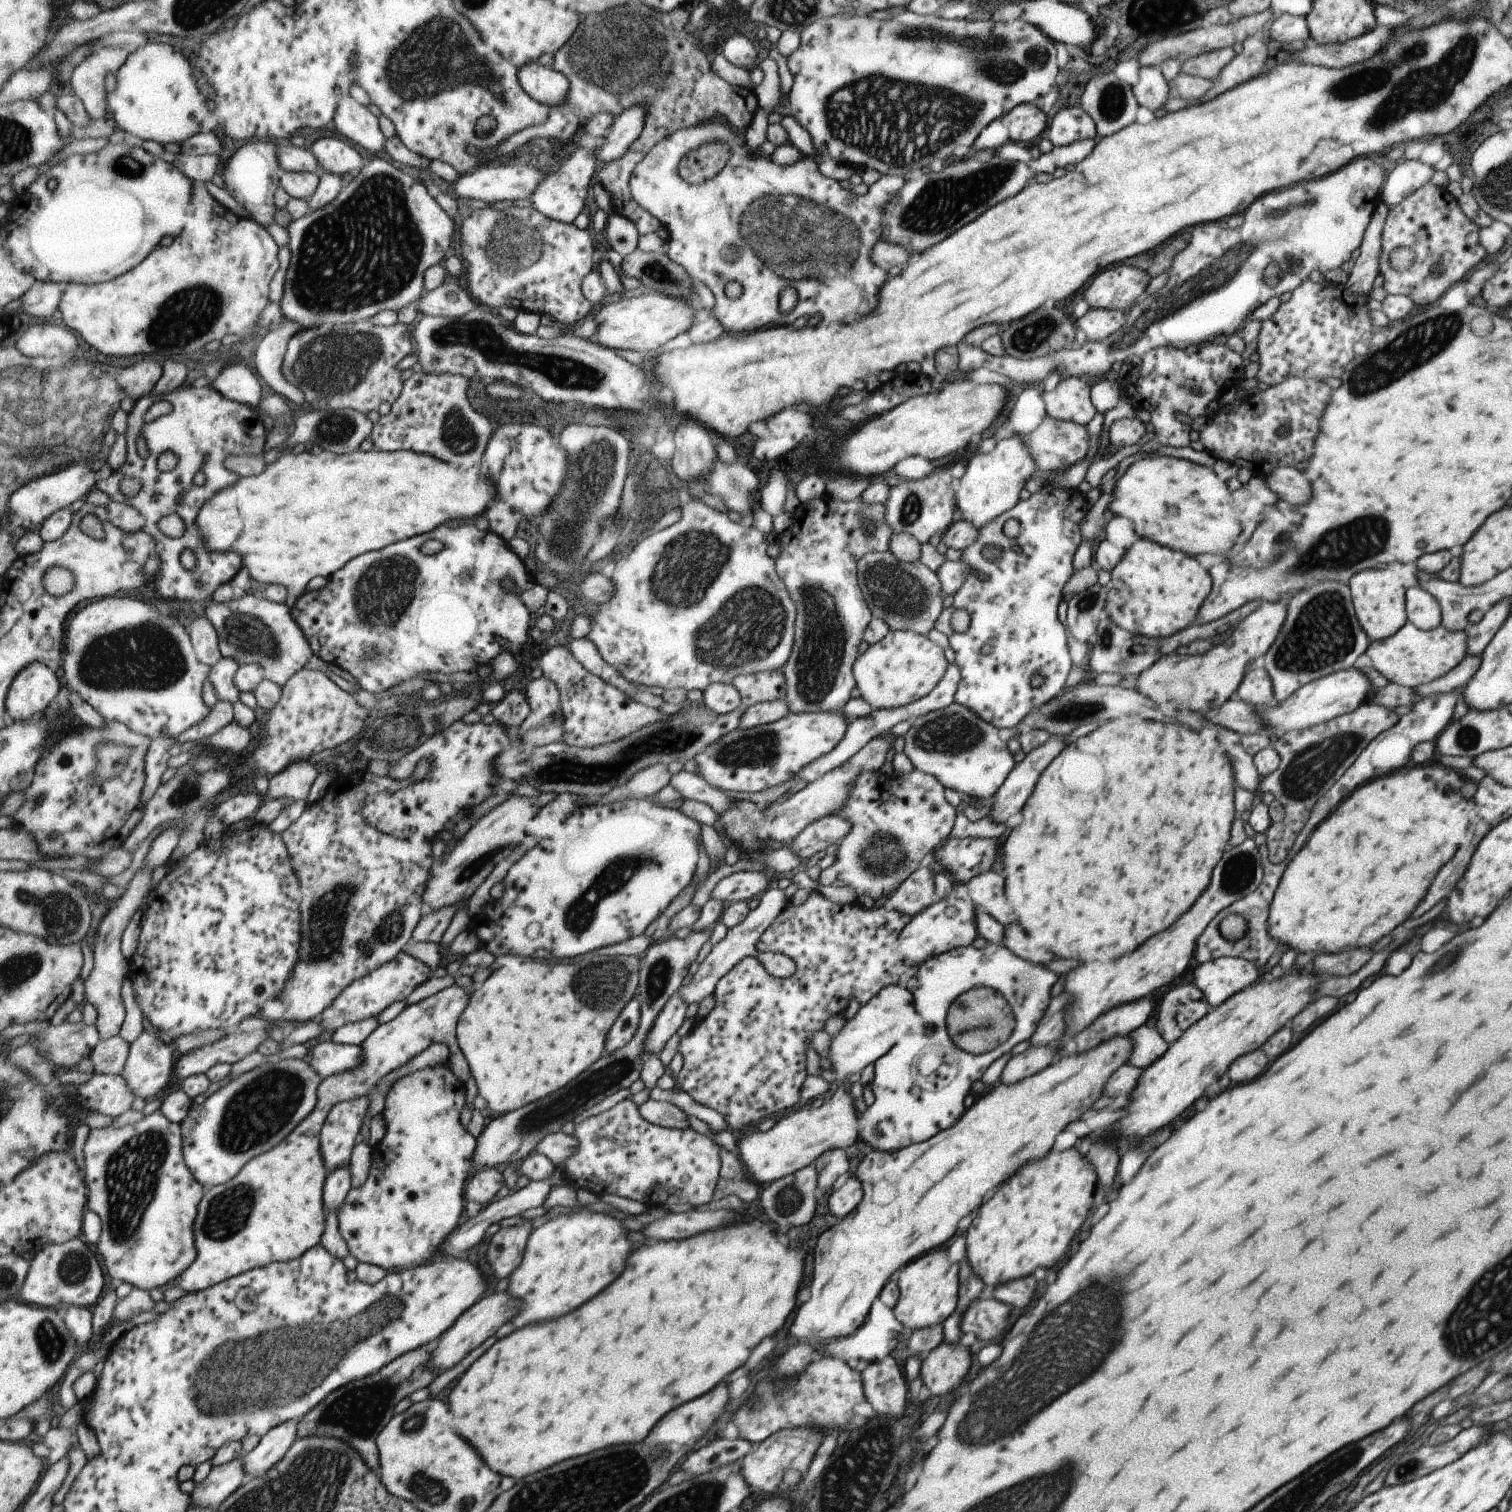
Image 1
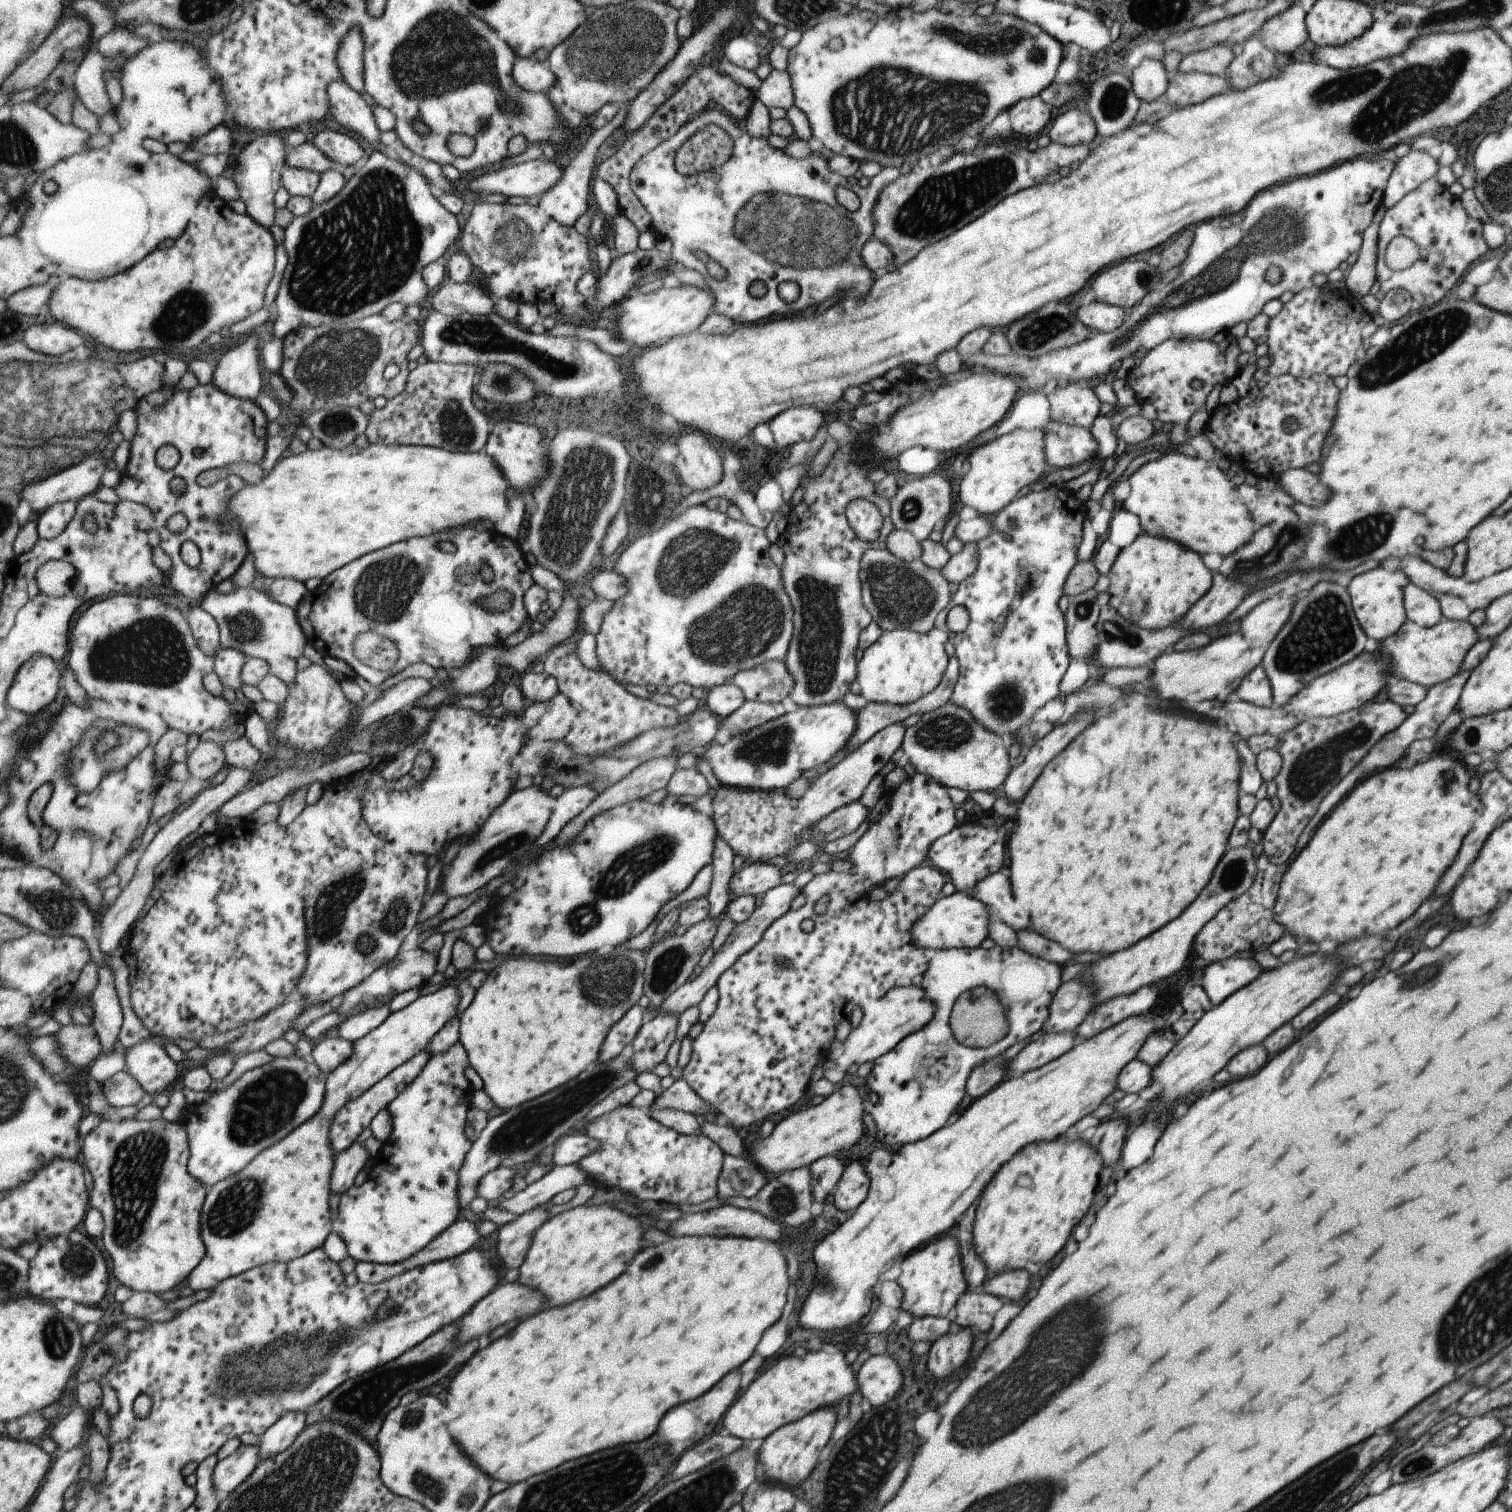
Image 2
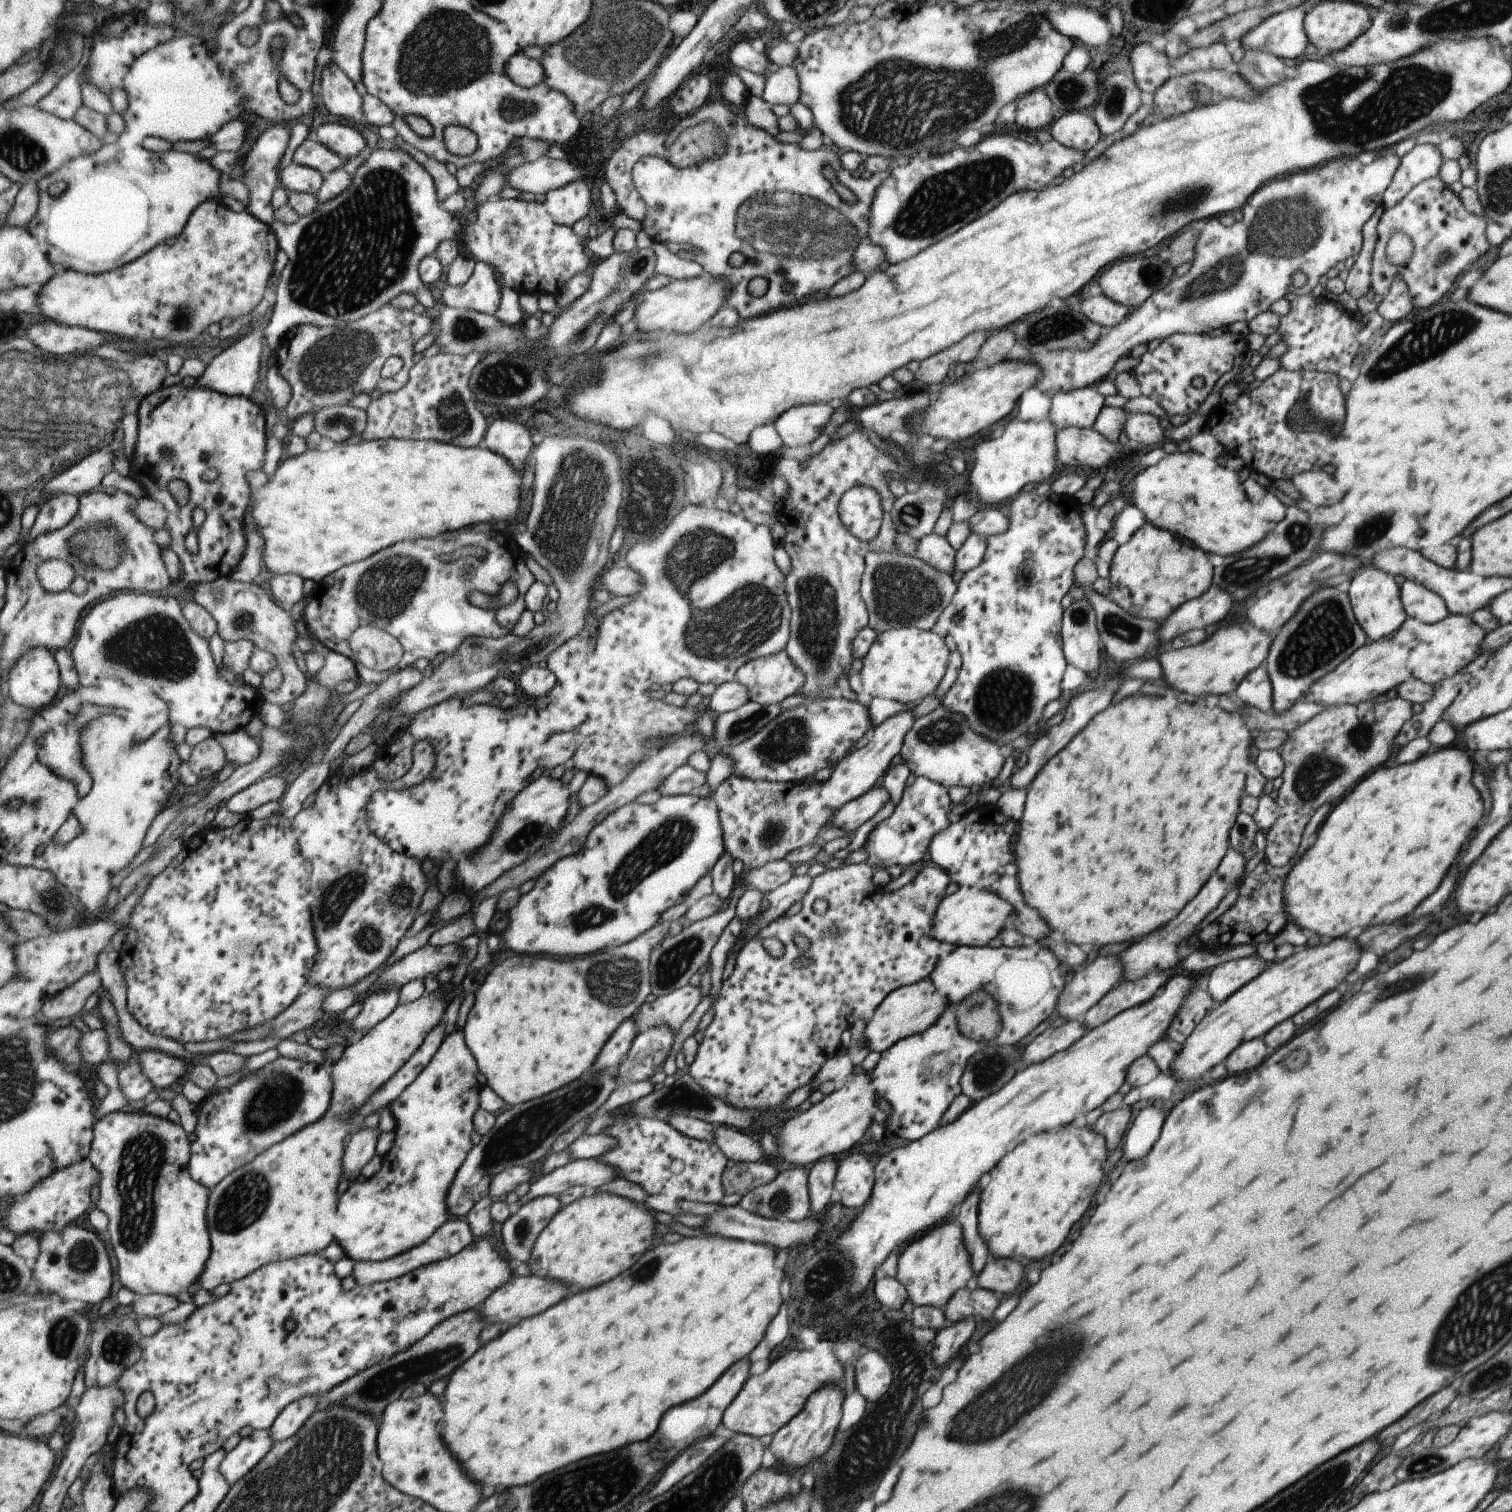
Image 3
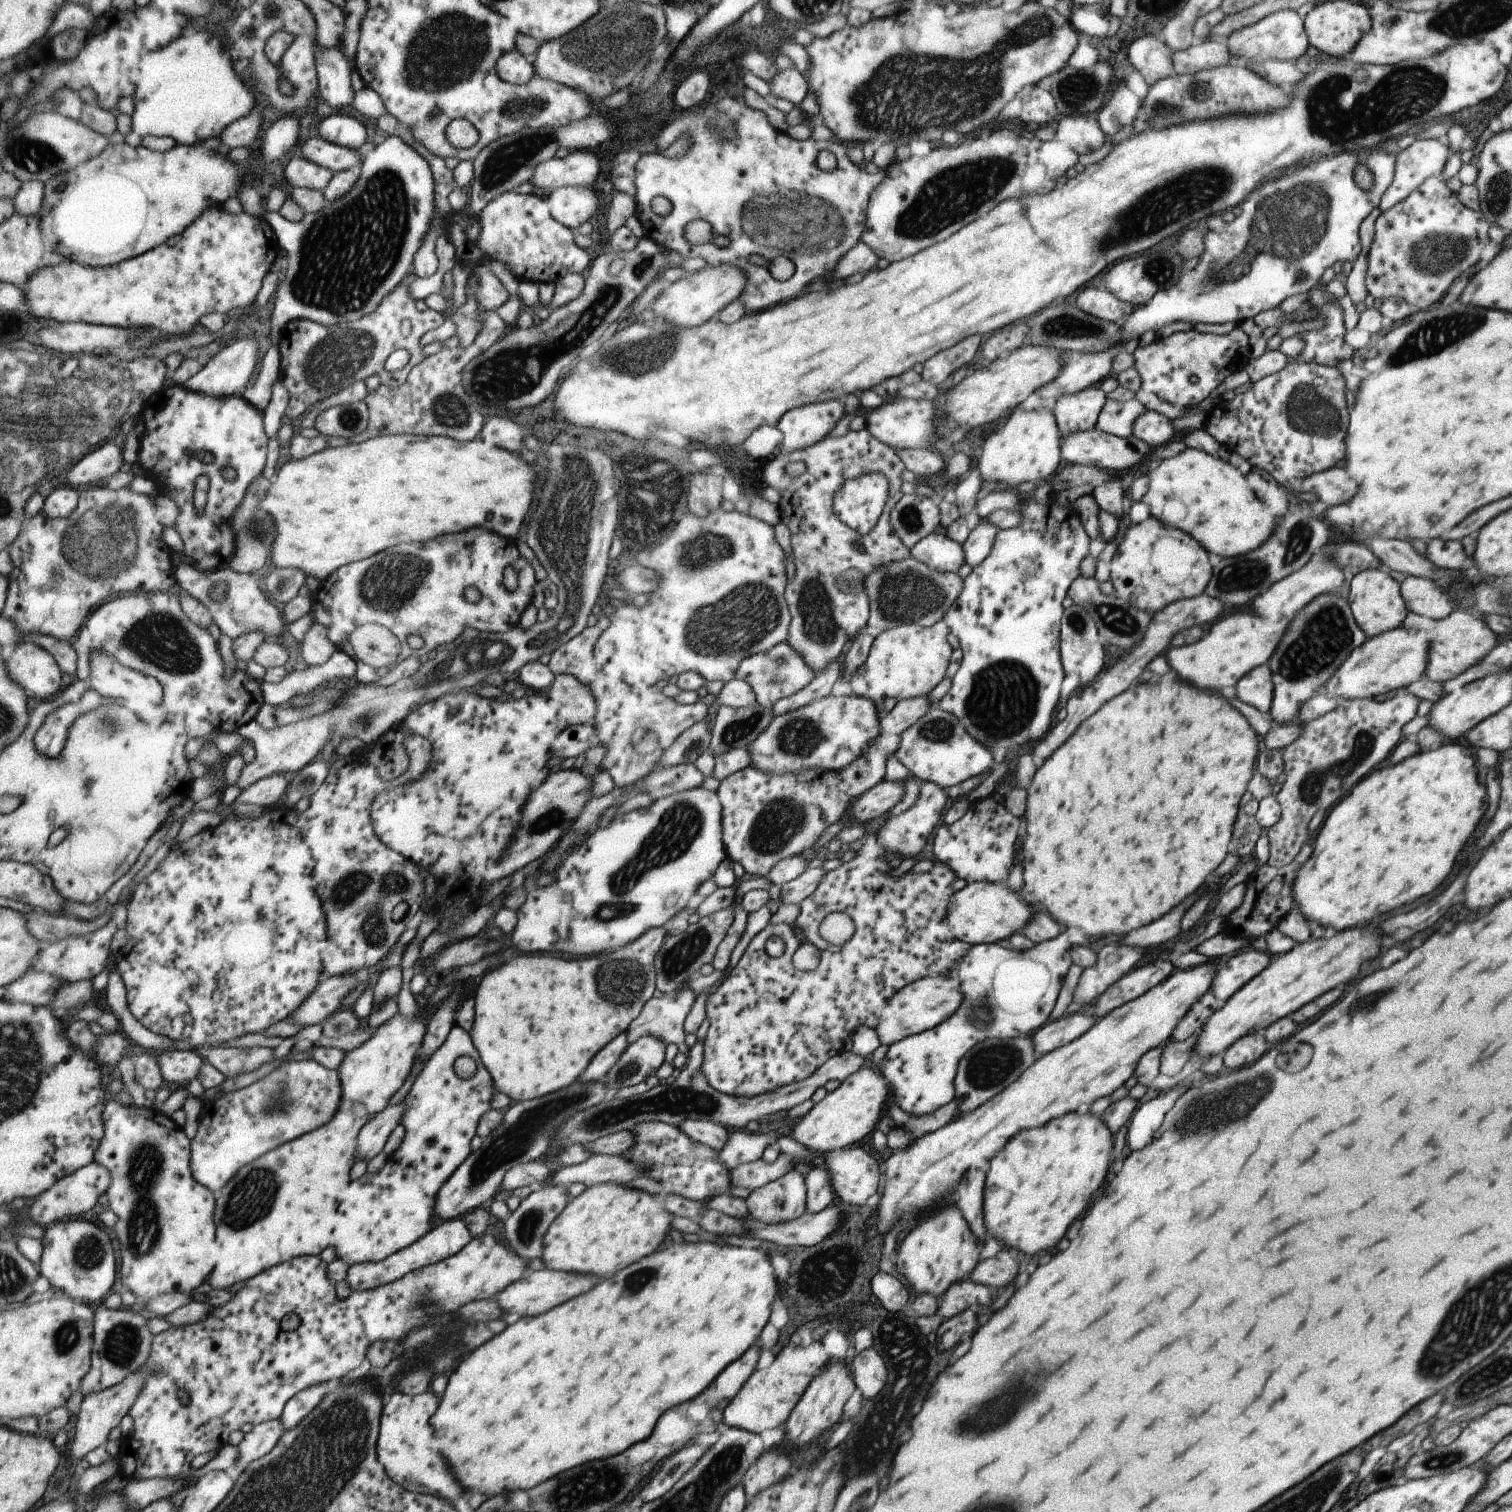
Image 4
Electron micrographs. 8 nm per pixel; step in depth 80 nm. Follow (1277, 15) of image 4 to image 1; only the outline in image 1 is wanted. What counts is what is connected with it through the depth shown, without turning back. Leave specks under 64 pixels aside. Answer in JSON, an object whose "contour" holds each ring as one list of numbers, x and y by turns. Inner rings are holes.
{"contour":[[1281,14,1266,28,1268,39,1278,42,1279,46,1283,48,1300,45,1309,37,1306,20,1302,16]]}

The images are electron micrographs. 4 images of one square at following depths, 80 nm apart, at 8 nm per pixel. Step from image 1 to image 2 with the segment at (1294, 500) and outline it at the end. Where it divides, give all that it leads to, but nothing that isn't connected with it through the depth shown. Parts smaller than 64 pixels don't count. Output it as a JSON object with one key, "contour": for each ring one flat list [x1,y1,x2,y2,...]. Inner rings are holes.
{"contour":[[1287,469,1279,478,1283,490,1295,502,1301,502,1305,506,1319,506,1323,504,1323,500,1327,500,1329,488,1325,488,1317,476,1318,474,1307,472,1307,469]]}

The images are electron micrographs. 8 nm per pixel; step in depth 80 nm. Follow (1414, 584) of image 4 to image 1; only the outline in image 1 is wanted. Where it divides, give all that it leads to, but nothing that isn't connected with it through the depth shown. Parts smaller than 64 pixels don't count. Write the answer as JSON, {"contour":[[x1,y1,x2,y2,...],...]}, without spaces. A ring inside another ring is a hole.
{"contour":[[1417,585,1404,589,1404,609,1406,620,1419,630,1433,630,1440,625,1438,602]]}

